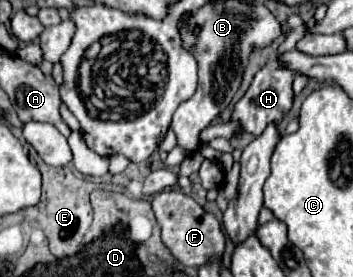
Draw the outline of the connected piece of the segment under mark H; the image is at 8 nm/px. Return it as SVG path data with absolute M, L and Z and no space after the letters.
M270 58L268 64L254 76L248 92L238 100L232 120L242 122L244 132L260 136L268 124L274 124L274 122L278 124L290 112L292 102L294 102L292 80L294 80L294 72L288 68L282 68L278 58Z

